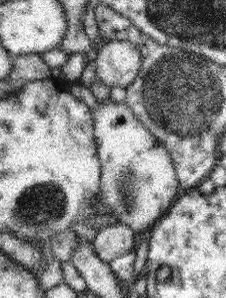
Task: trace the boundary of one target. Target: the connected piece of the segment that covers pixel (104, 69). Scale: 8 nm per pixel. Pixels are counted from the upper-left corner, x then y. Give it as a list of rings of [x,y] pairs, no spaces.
[[[106,41],[98,49],[95,65],[102,85],[126,89],[140,72],[142,55],[132,41]]]

